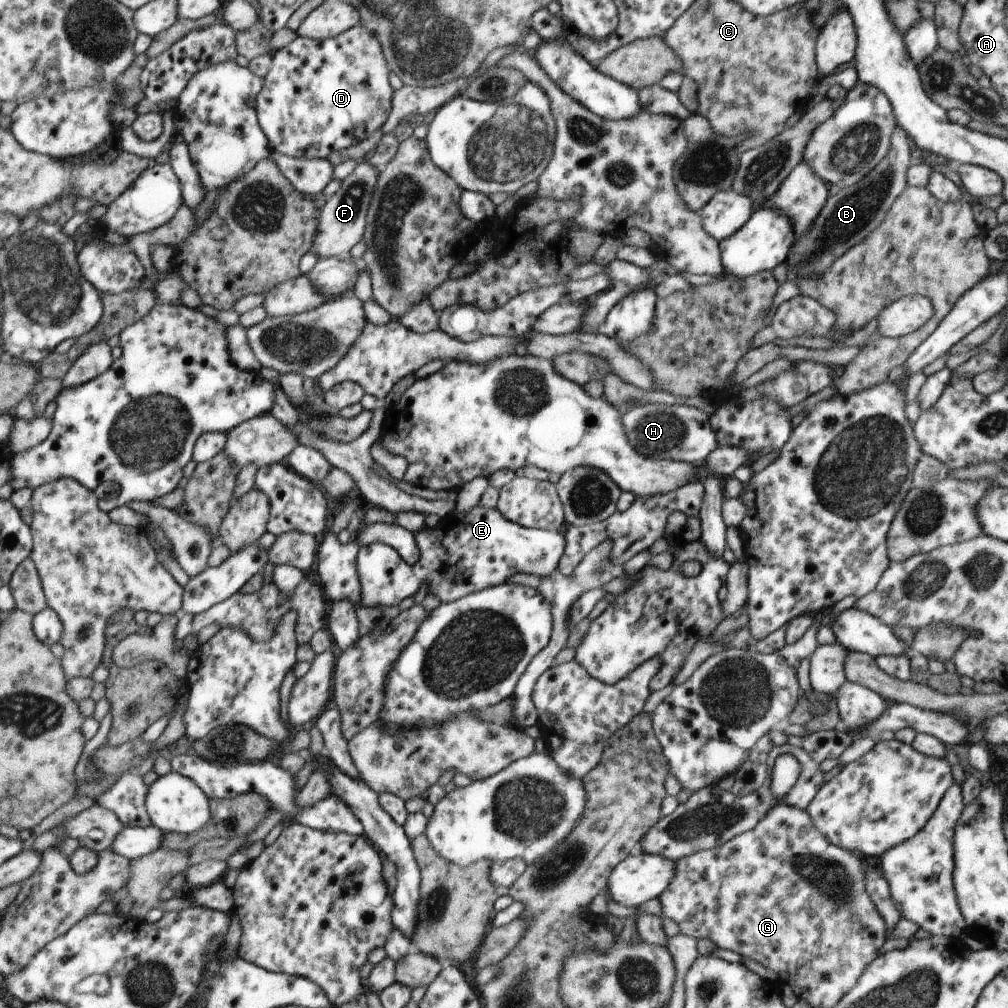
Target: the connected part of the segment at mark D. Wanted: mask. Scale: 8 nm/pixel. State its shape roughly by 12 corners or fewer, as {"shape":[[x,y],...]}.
{"shape":[[362,24],[271,58],[270,149],[333,159],[382,128],[393,88]]}

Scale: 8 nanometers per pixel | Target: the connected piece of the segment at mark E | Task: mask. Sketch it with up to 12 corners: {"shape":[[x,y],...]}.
{"shape":[[478,504],[414,532],[361,546],[360,607],[441,603],[550,576],[564,534]]}

